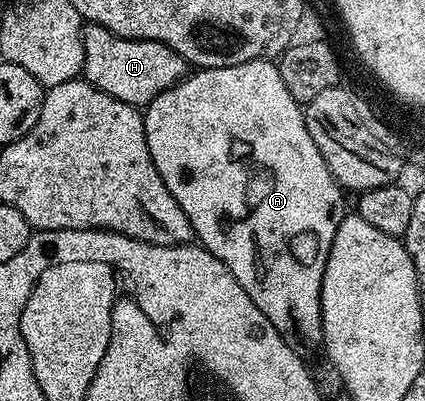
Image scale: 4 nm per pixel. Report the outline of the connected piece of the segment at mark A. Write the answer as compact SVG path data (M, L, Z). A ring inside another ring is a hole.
M271 60L247 61L238 63L234 67L218 67L217 69L201 69L189 72L184 80L162 91L143 110L144 130L146 131L146 147L150 147L150 159L154 159L154 167L158 167L158 175L162 175L162 183L170 187L170 195L178 199L178 207L186 211L186 219L190 219L195 240L214 259L218 259L234 275L238 287L254 299L254 307L274 323L274 331L282 335L282 339L295 353L309 355L321 348L324 344L322 335L322 307L320 306L320 296L322 295L322 275L326 271L328 256L334 243L334 235L346 215L344 209L345 190L334 179L330 167L326 167L326 159L322 159L322 151L310 139L310 131L304 122L304 110L301 102L286 91L286 83L282 83L279 64Z

